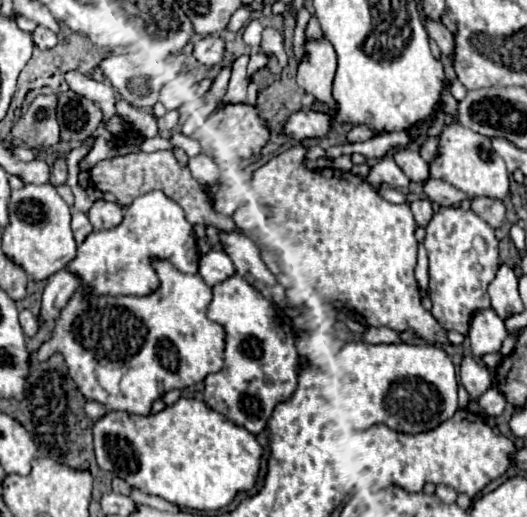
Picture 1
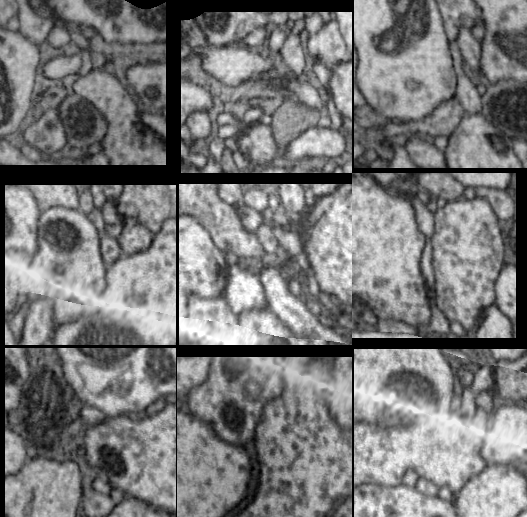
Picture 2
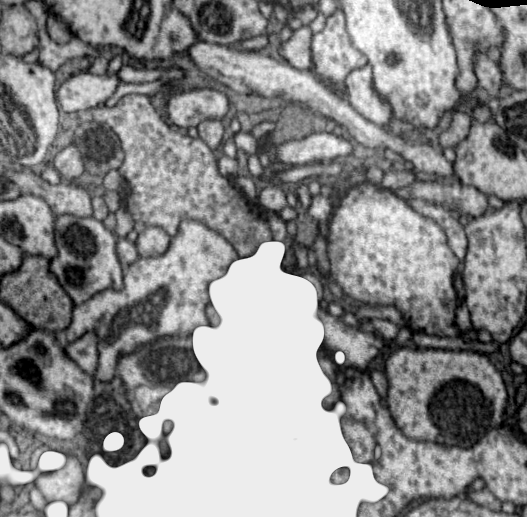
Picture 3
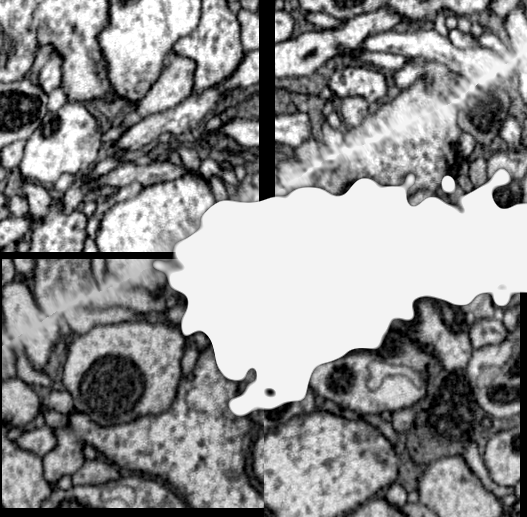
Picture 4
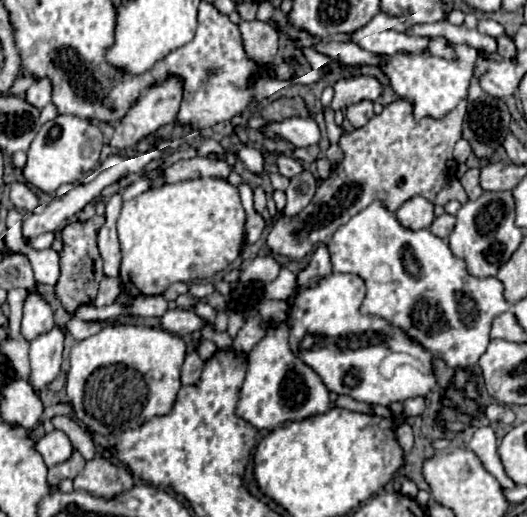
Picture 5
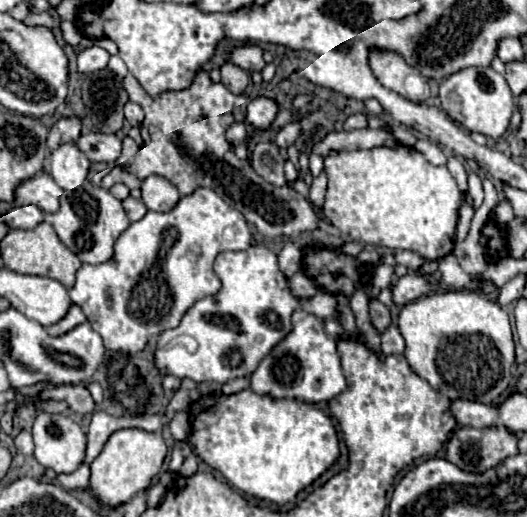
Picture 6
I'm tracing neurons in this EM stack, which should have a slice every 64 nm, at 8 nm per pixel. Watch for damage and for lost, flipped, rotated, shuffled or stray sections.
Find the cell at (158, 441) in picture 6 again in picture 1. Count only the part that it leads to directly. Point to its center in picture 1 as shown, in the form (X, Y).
(53, 501)

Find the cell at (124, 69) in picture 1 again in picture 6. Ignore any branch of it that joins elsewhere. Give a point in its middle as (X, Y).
(250, 58)

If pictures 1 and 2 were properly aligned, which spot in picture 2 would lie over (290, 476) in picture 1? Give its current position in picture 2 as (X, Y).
(274, 488)

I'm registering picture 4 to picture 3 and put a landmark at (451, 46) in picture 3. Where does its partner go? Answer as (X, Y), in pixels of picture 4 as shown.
(96, 30)

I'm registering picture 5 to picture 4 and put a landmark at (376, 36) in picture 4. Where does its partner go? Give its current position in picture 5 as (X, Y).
(384, 37)

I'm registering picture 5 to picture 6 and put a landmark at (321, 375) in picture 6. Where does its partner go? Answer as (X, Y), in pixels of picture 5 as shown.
(259, 403)

